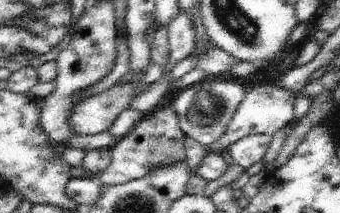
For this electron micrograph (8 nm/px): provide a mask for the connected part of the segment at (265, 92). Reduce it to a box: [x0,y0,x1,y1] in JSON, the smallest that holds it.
[207,84,300,153]

